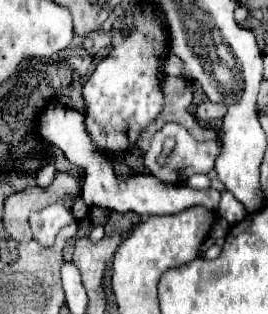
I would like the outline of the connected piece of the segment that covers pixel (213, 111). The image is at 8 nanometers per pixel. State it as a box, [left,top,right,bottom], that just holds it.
[195,100,227,122]

